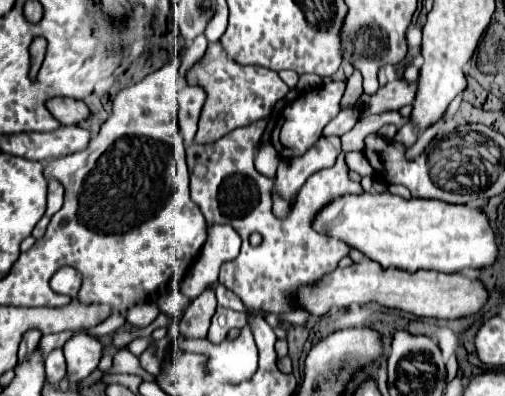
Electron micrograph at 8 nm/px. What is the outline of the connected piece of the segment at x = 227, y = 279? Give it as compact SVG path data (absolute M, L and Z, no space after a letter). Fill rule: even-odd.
M383 112L357 120L355 128L341 136L343 152L339 154L335 166L319 170L307 178L291 206L291 216L287 220L279 220L271 212L271 180L257 172L253 166L257 142L267 126L267 118L243 128L235 128L215 144L191 144L186 148L187 166L191 174L191 198L207 216L207 224L229 224L243 240L241 254L221 266L219 284L233 290L243 300L243 304L251 310L249 318L255 318L255 312L283 316L295 310L303 310L297 292L303 286L311 286L325 274L333 272L339 260L349 254L351 248L343 244L343 240L333 240L333 236L327 236L325 232L315 232L315 216L339 196L363 194L361 184L349 180L347 176L347 164L343 160L345 152L363 150L365 136L377 132L383 124L403 126L409 121L409 117L403 117L399 112ZM253 232L263 234L263 242L257 248L249 244L249 236Z

